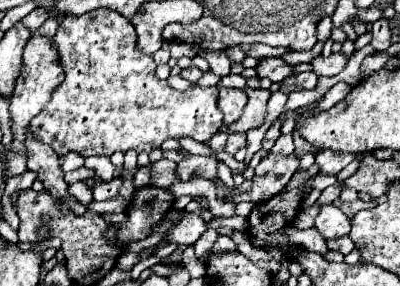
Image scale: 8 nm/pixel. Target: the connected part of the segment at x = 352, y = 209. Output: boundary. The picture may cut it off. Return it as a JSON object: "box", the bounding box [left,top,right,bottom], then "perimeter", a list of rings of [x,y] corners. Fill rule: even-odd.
{"box":[334,199,376,219],"perimeter":[[[336,199],[336,201],[334,201],[334,205],[338,205],[338,207],[348,215],[348,219],[350,219],[350,215],[354,215],[354,213],[356,213],[356,211],[360,211],[360,209],[370,209],[376,206],[373,202],[367,203],[360,201],[360,199],[358,199],[358,201],[354,201],[354,203],[342,203],[342,201],[338,201],[338,199]]]}

